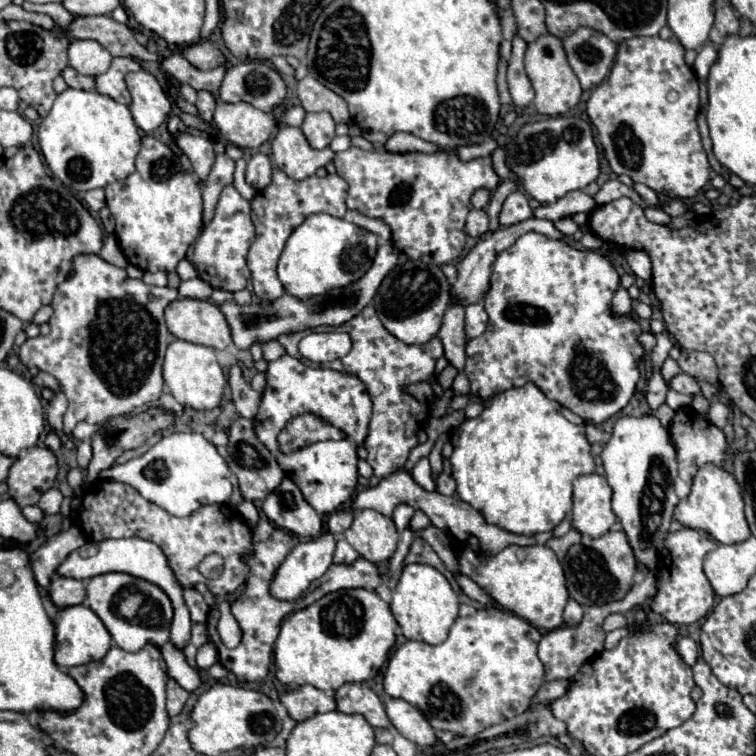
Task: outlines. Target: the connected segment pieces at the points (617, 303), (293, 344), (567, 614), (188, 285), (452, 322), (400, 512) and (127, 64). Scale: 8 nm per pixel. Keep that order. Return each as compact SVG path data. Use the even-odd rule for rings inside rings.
M618 288L614 292L610 310L612 310L612 316L630 316L632 314L632 298L628 296L628 292L624 288Z
M310 329L305 330L304 332L298 332L294 334L288 334L288 336L280 336L280 344L286 348L286 352L290 354L290 356L294 356L294 358L297 358L301 360L301 355L298 351L298 342L305 337L309 332L315 332L316 329Z
M570 598L570 600L566 602L564 616L562 616L564 624L566 624L566 626L576 626L576 624L582 620L582 616L584 616L582 606L580 606L580 604L576 604L576 600L572 600L572 598Z
M194 278L194 280L186 280L180 284L178 288L180 298L198 298L198 300L208 300L210 298L210 286L204 284L204 280Z
M458 302L450 304L444 320L442 320L442 328L438 332L442 344L444 344L444 356L448 358L448 362L462 370L464 362L466 362L466 332L464 332L464 306L460 306Z
M400 504L396 510L394 510L394 514L392 514L392 520L396 522L396 526L398 526L398 530L404 530L404 528L408 528L408 524L410 524L410 518L414 516L414 508L410 508L408 504Z
M114 58L112 66L108 68L108 72L96 76L96 90L100 94L106 94L110 98L114 98L120 104L130 104L130 92L126 88L124 76L128 72L136 72L140 70L140 64L132 58Z

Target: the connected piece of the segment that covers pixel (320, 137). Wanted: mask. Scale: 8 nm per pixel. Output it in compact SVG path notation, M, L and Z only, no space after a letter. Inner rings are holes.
M306 112L306 118L302 122L302 132L312 148L326 148L334 134L334 120L328 116L328 112Z

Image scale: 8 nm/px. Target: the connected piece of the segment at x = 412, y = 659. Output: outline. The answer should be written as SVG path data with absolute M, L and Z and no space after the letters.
M480 608L472 616L456 618L448 638L438 646L406 640L388 662L384 674L384 690L388 696L406 700L408 704L416 706L434 730L450 730L462 736L476 736L478 732L528 710L532 696L538 692L544 680L544 666L536 656L540 638L540 630L536 630L530 622L514 616L512 612L500 608Z

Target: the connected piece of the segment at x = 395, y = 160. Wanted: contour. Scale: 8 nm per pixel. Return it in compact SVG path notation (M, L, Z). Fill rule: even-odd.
M348 148L338 152L334 158L334 166L338 174L348 182L348 200L346 206L356 210L368 218L384 220L392 230L392 244L396 250L404 252L410 260L422 260L432 266L448 264L458 260L466 244L466 216L472 210L470 198L476 190L486 188L494 190L500 182L492 168L492 158L476 158L462 162L456 154L456 148L440 148L434 154L424 152L406 152L406 154L392 154L388 150L362 150L362 148Z

